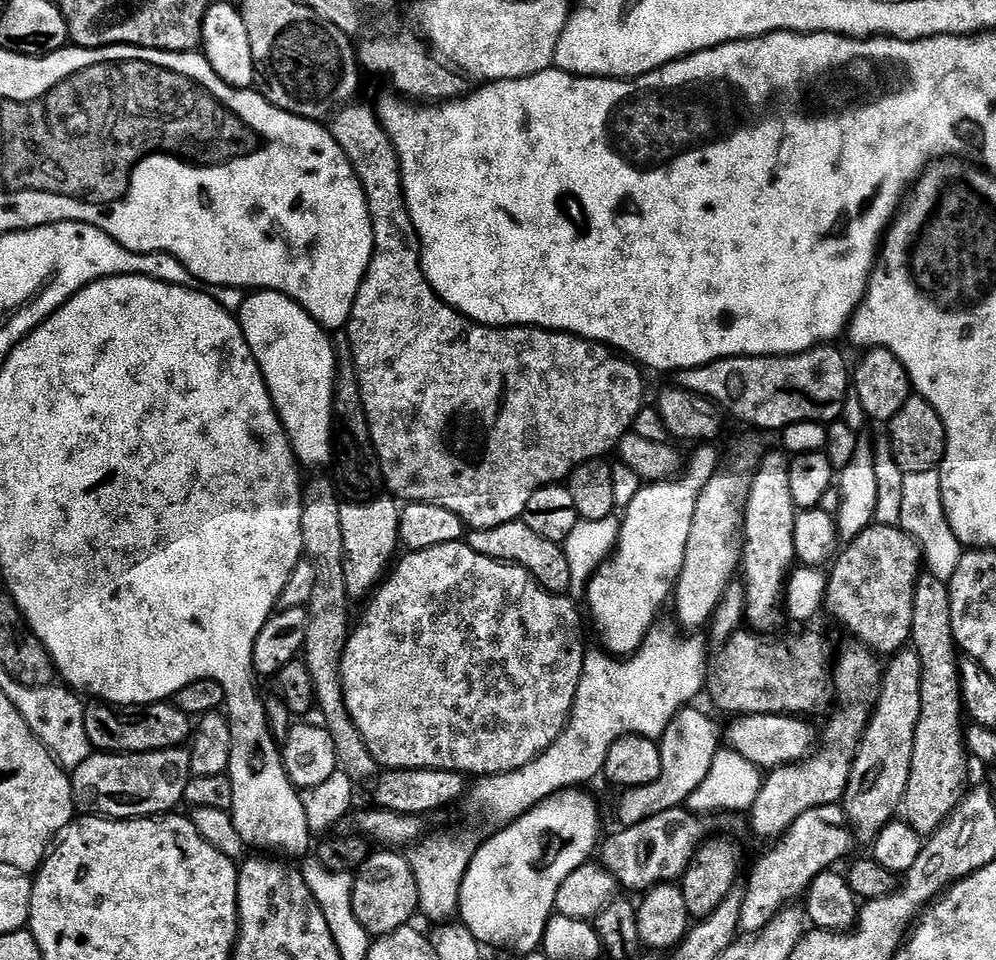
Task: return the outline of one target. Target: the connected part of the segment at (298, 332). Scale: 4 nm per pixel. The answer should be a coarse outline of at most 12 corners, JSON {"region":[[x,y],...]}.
{"region":[[280,292],[245,295],[252,357],[301,465],[334,456],[329,333]]}

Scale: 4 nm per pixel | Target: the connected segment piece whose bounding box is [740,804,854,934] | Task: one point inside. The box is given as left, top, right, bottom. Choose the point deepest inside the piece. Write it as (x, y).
(816, 841)

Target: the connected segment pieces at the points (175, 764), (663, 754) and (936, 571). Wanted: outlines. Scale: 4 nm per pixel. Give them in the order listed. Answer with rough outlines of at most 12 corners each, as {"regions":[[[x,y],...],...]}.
{"regions":[[[184,746],[96,752],[70,772],[77,809],[110,820],[179,809]],[[682,708],[659,739],[662,774],[621,793],[619,825],[685,805],[720,750],[717,724]],[[936,468],[905,475],[899,527],[931,576],[951,580],[962,545]]]}

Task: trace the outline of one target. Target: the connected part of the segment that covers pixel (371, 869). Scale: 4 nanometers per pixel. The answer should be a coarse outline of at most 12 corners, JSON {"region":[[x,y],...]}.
{"region":[[376,850],[355,873],[353,908],[372,938],[420,907],[407,855]]}

